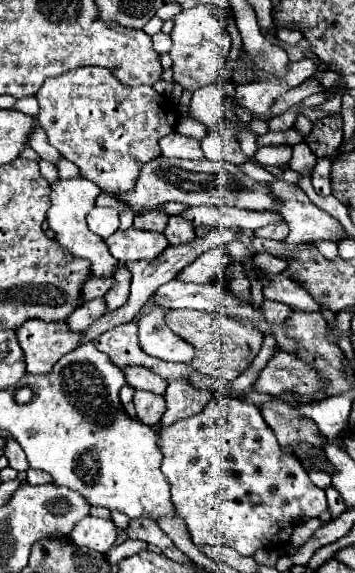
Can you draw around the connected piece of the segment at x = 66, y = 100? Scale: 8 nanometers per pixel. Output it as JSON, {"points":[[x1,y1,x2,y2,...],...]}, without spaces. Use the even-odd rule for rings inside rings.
{"points":[[100,66,54,76,42,84,36,98,40,102,38,122,48,142,108,194,134,190,142,164,160,156,158,140,172,134,178,124,178,110,170,96,158,94,152,86,128,88,114,72]]}

